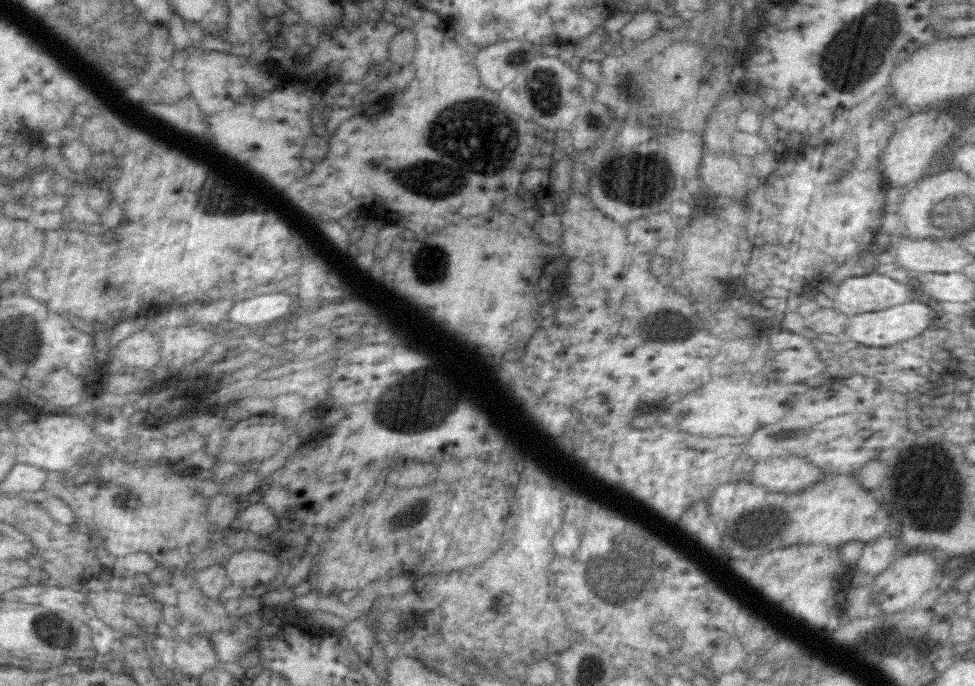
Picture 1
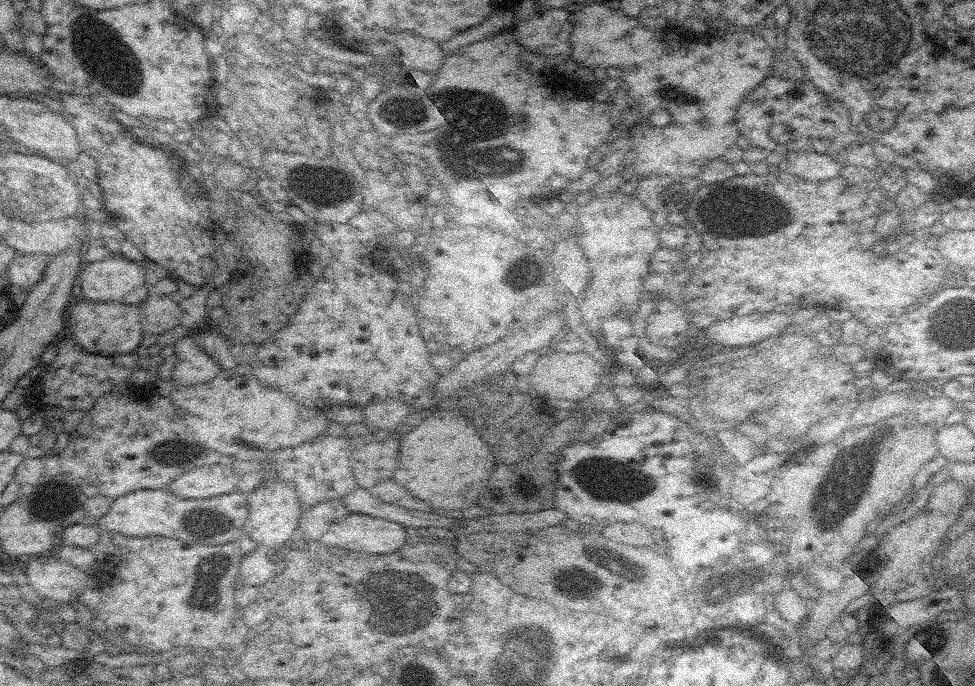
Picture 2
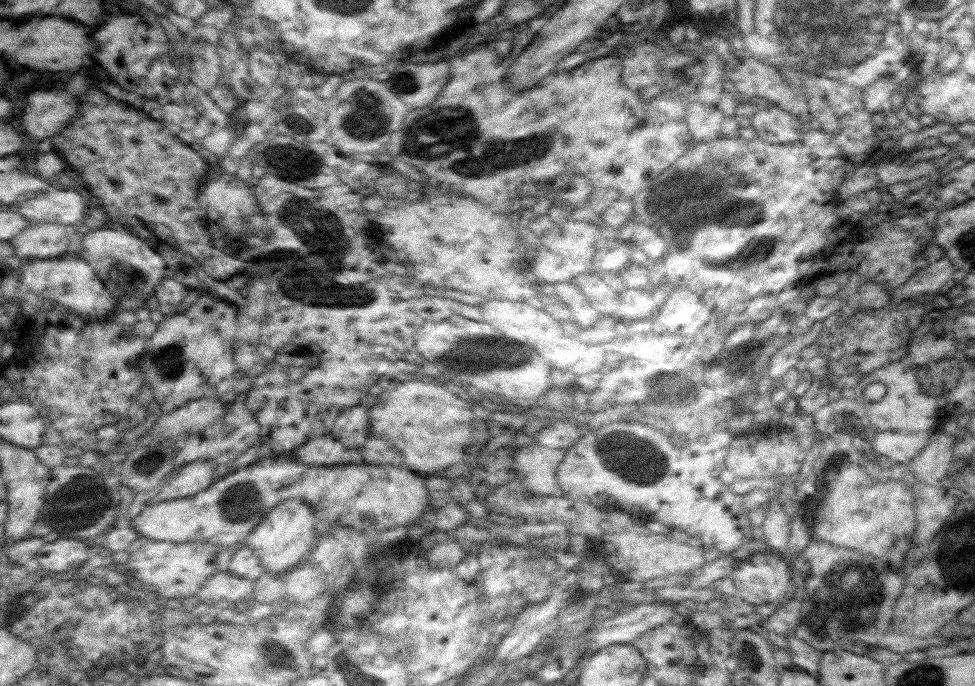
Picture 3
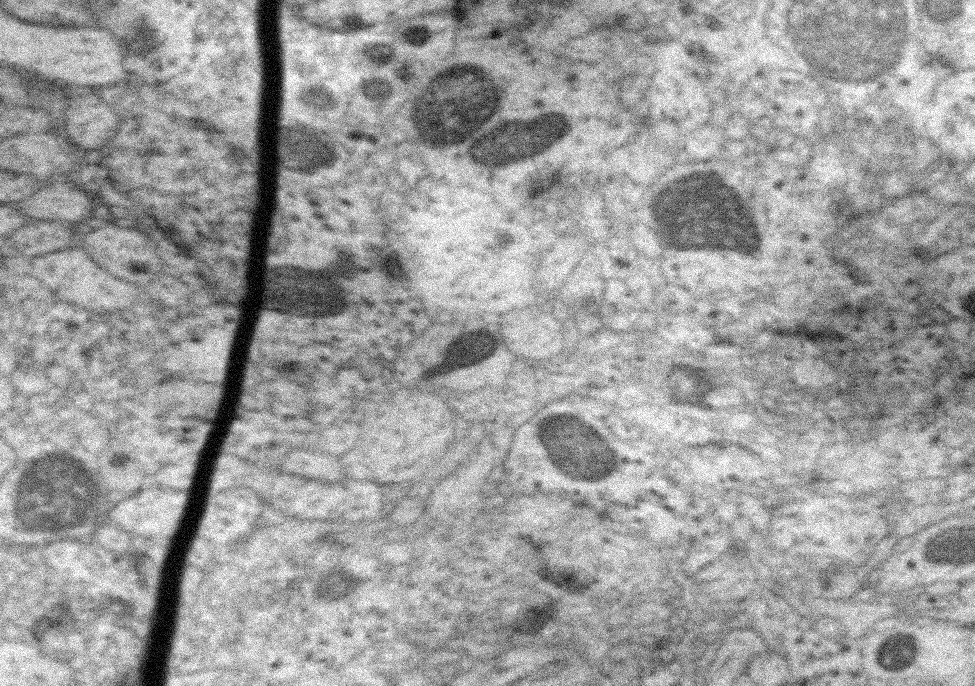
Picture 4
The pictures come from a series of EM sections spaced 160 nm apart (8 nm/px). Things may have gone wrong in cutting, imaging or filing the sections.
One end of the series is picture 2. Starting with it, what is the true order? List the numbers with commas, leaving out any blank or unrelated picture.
2, 1, 4, 3

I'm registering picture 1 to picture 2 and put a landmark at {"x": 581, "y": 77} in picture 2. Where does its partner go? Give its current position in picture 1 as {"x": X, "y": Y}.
{"x": 372, "y": 100}

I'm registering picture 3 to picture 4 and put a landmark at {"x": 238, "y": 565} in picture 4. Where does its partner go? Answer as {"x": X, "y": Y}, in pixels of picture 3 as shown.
{"x": 309, "y": 581}

